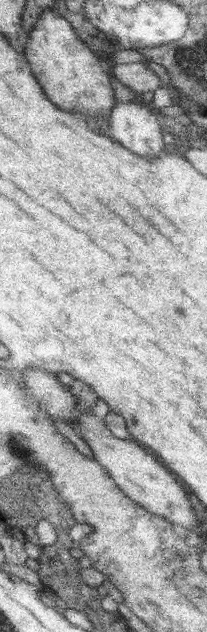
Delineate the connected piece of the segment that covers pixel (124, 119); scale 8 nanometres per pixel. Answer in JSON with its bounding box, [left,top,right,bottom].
[111,103,170,157]

